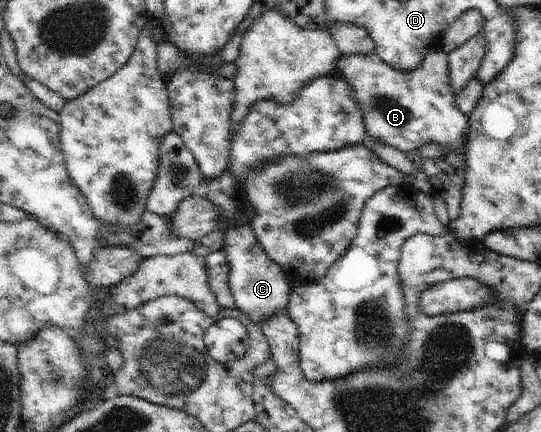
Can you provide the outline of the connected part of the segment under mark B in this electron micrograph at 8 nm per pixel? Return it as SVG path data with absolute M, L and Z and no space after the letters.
M374 51L367 54L342 54L340 56L340 59L338 59L335 72L341 76L344 80L349 82L349 84L352 87L352 94L355 100L357 101L357 106L361 110L361 114L364 120L364 125L367 131L368 140L372 139L376 142L380 141L382 145L389 145L394 146L395 148L401 149L403 152L410 151L410 149L420 149L427 141L435 141L439 144L442 144L443 146L450 146L450 150L446 151L454 151L454 146L457 148L461 148L462 146L467 145L467 141L469 139L469 123L468 118L466 114L463 114L461 112L461 109L458 109L458 106L454 103L455 101L455 91L452 89L452 86L449 82L449 54L447 54L444 51L435 51L434 53L431 53L418 65L418 67L409 74L402 74L401 72L398 72L395 69L392 69L389 65L386 65L385 61L382 61L380 59L380 56Z

